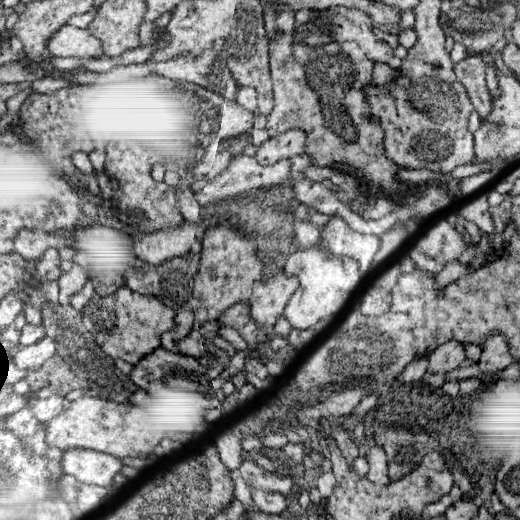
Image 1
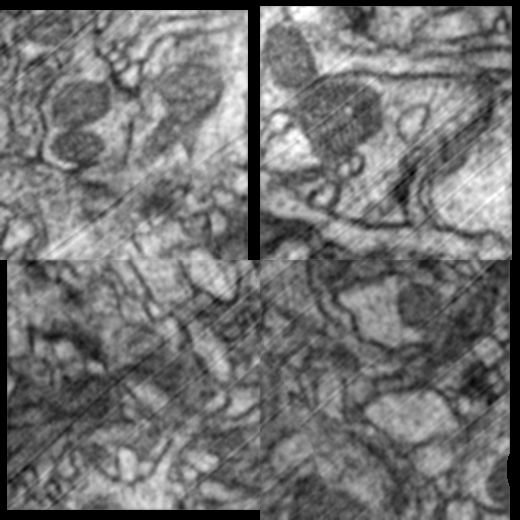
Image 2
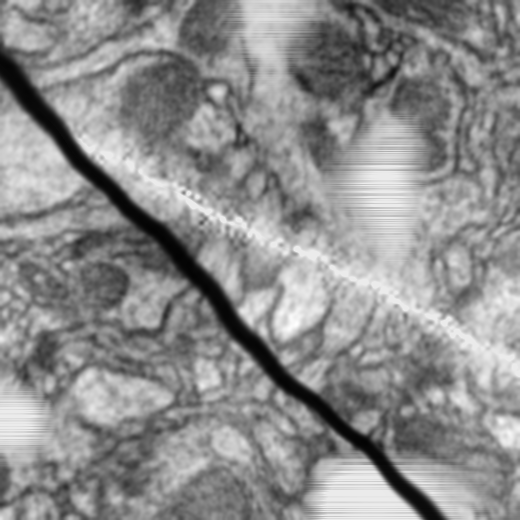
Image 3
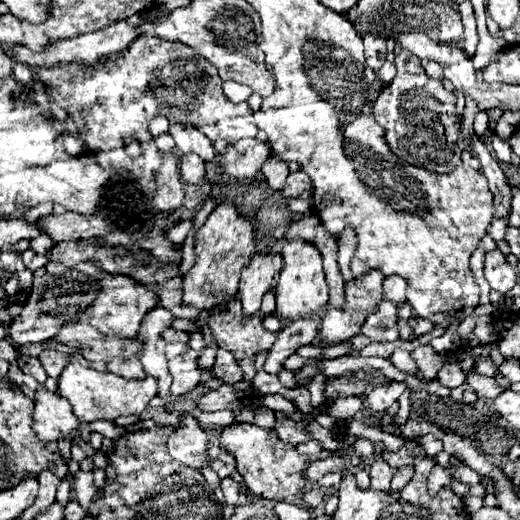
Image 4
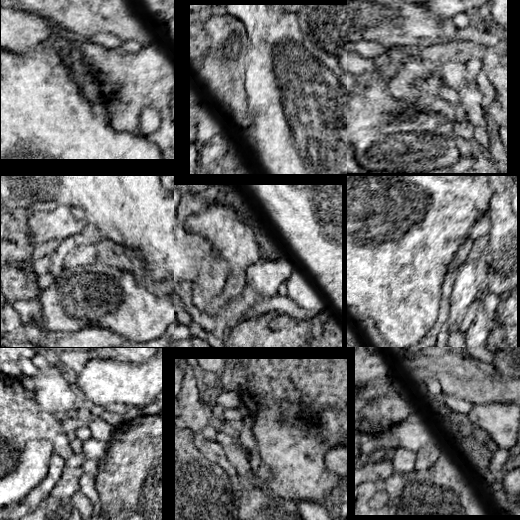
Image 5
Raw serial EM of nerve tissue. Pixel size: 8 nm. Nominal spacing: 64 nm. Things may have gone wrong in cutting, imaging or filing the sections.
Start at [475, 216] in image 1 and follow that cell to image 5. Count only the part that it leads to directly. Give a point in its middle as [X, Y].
[463, 297]

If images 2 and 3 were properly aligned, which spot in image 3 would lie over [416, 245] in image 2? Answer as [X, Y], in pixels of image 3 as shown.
[109, 219]

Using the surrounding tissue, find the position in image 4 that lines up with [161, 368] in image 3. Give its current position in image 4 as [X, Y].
[138, 370]

